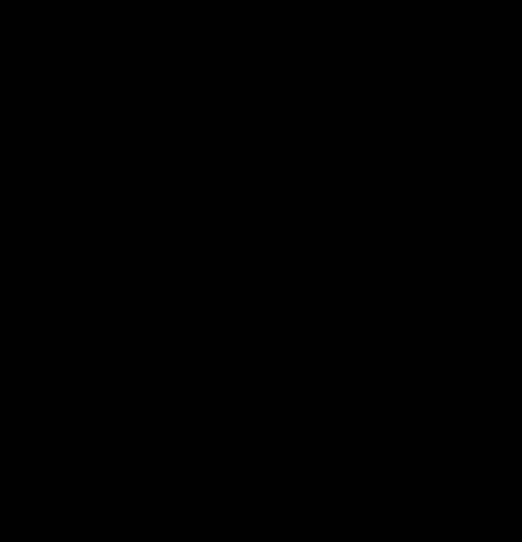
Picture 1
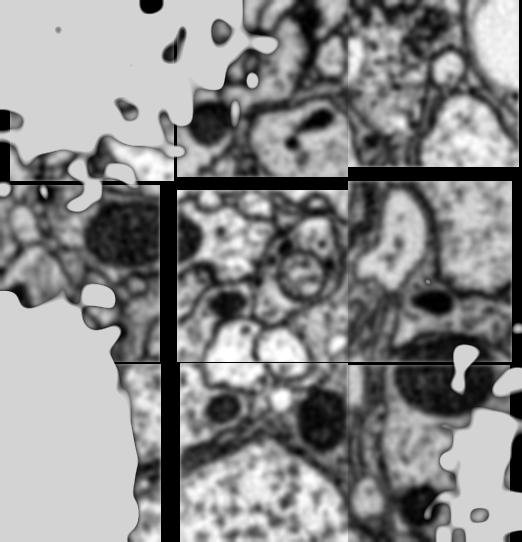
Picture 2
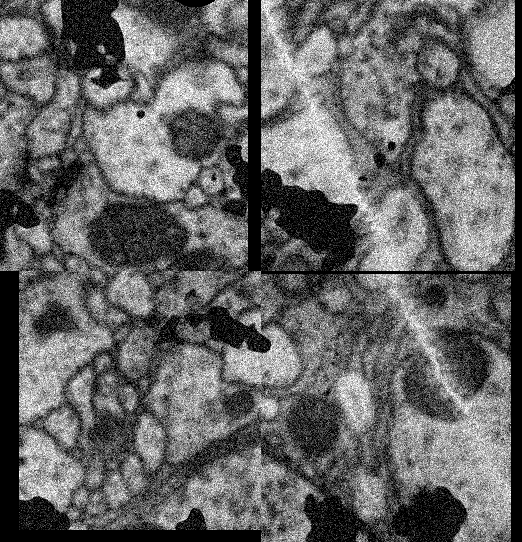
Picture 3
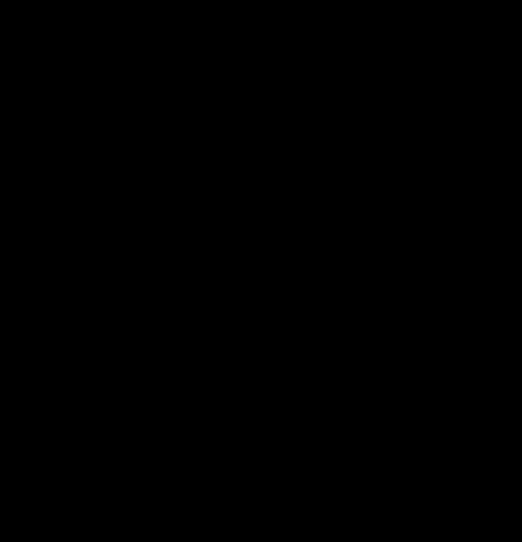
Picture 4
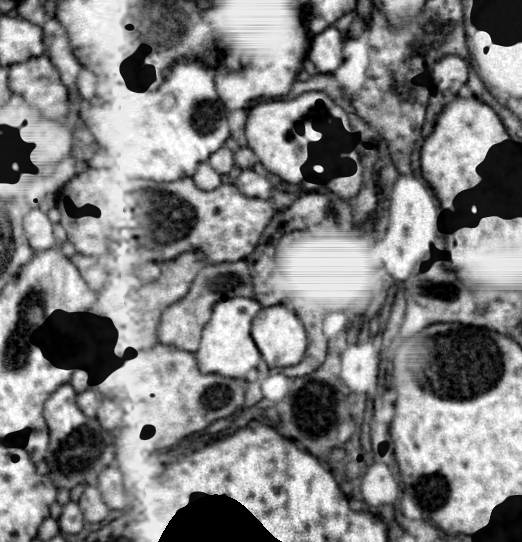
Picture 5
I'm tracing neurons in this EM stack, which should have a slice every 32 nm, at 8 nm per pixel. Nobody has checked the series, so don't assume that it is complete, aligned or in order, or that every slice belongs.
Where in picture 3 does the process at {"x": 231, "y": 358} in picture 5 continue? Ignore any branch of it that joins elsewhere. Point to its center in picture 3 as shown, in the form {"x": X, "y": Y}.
{"x": 252, "y": 358}

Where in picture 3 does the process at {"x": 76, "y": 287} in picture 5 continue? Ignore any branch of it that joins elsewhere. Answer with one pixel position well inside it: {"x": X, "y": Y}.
{"x": 45, "y": 335}

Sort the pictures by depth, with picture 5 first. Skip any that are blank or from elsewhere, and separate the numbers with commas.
5, 2, 3

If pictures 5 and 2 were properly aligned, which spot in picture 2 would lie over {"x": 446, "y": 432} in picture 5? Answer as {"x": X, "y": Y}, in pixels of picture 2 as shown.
{"x": 435, "y": 446}

